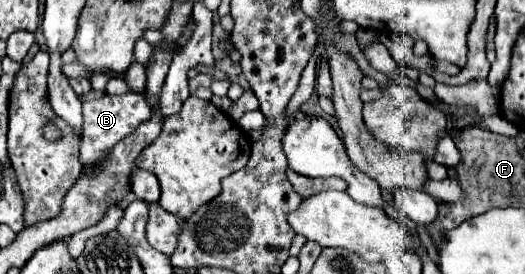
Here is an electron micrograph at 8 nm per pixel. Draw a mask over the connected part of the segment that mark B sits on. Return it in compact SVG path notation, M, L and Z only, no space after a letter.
M125 93L125 95L103 95L95 101L83 103L83 135L81 135L81 163L91 165L99 157L103 157L117 141L121 141L125 135L129 135L135 125L141 121L147 121L151 115L151 109L147 107L147 101L143 95L137 93Z

